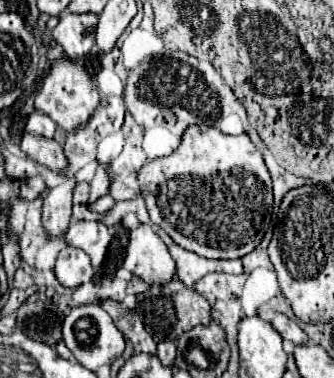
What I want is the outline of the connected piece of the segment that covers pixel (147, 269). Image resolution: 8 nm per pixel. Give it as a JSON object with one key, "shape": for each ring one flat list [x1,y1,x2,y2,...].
{"shape":[[147,224,131,230,129,238,125,270,147,284,167,284,175,276,175,262,165,242]]}

